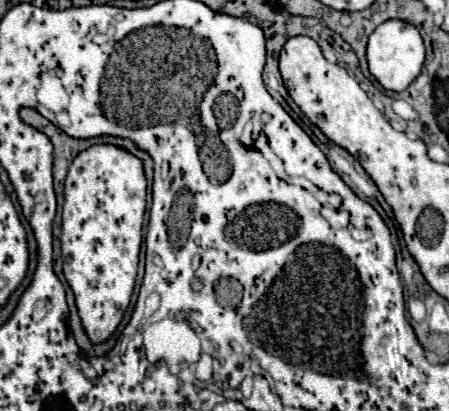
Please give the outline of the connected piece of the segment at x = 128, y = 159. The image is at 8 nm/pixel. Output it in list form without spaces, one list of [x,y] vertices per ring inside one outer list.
[[[92,145],[72,161],[64,182],[61,259],[82,325],[94,343],[116,331],[130,303],[142,245],[144,209],[146,177],[140,159],[114,145]]]

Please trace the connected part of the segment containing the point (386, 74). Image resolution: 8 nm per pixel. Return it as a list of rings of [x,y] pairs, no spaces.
[[[388,19],[380,23],[374,33],[368,37],[368,67],[370,73],[380,81],[384,89],[404,91],[420,73],[424,63],[424,41],[420,31],[412,23],[402,19]]]

